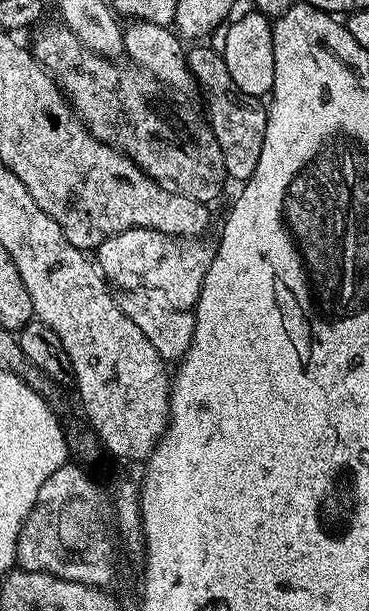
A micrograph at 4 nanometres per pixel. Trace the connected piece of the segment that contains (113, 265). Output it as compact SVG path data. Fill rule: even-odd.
M131 228L96 246L95 261L99 271L112 286L117 285L119 287L116 288L123 291L161 291L170 308L185 313L199 301L204 277L215 257L214 244L206 241L202 238L167 236L149 228Z

